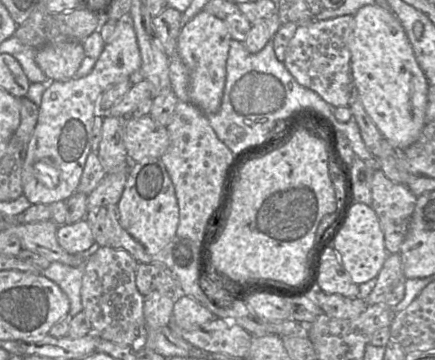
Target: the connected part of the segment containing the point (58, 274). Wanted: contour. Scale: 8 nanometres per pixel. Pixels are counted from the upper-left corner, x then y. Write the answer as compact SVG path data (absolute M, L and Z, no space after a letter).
M53 261L42 270L41 275L55 282L67 295L70 301L69 315L73 317L83 310L81 302L82 267L73 267Z

